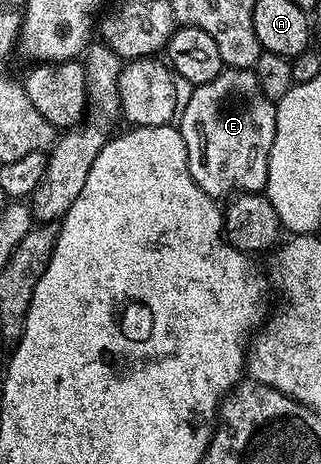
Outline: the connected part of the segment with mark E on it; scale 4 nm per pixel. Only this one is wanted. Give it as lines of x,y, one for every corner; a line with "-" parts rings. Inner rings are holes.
226,67
212,81
197,84
188,101
181,104
181,119
188,169
204,193
222,201
235,193
258,193
265,188
268,157
276,137
276,103
260,89
254,70

